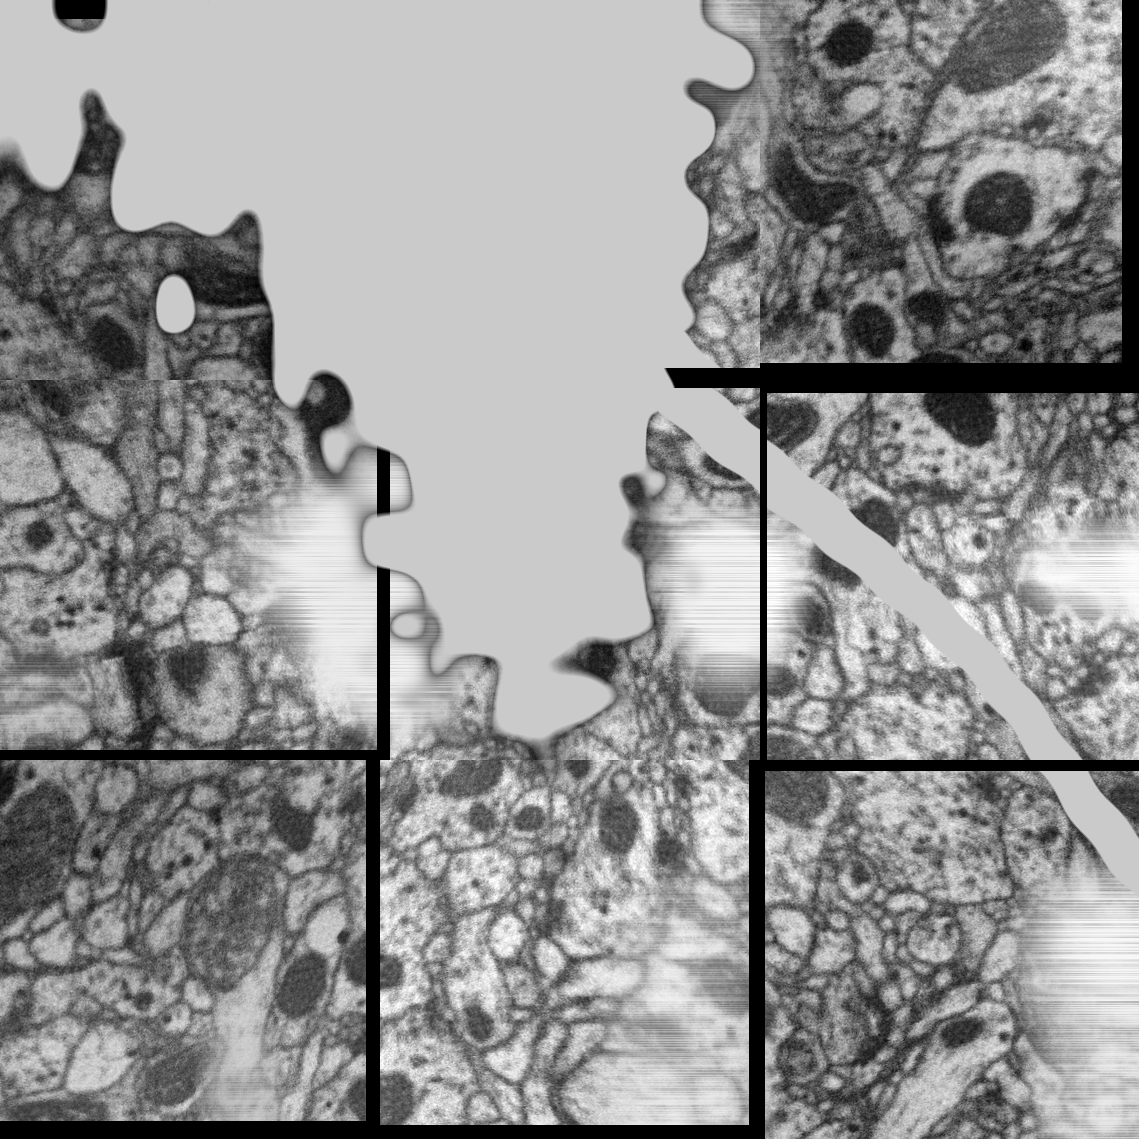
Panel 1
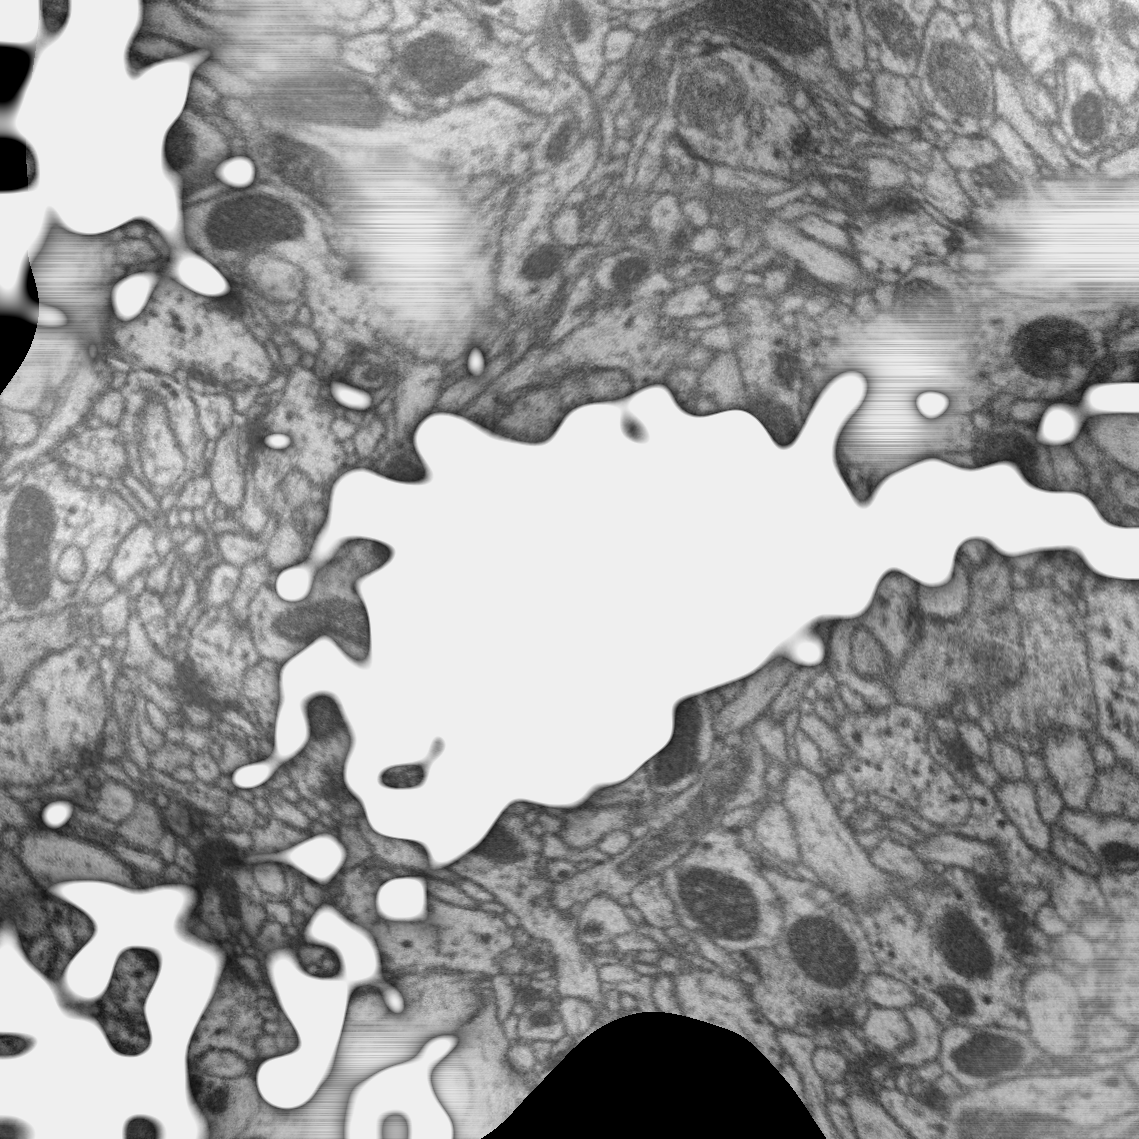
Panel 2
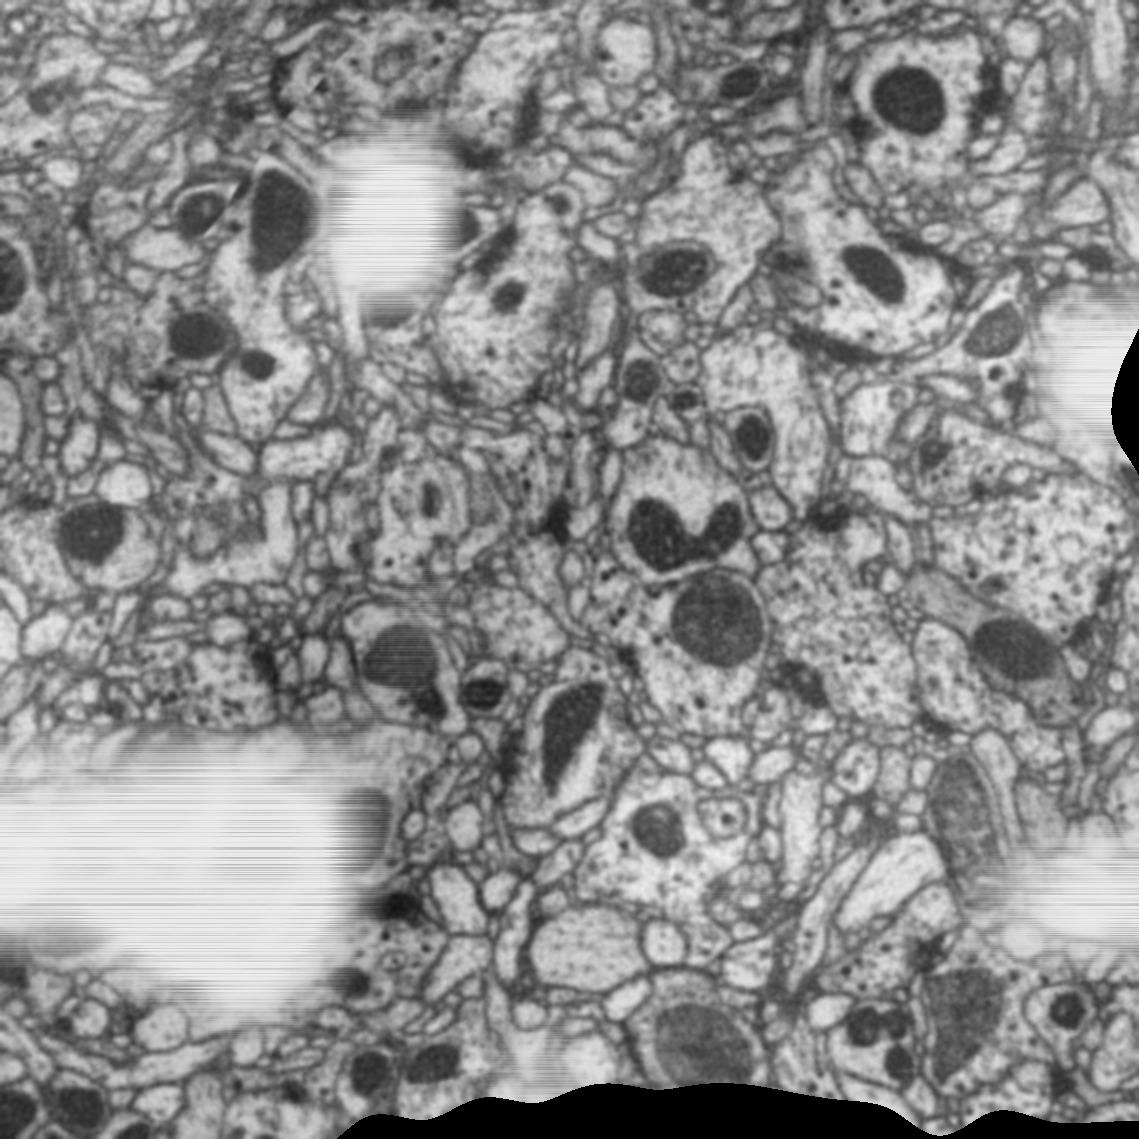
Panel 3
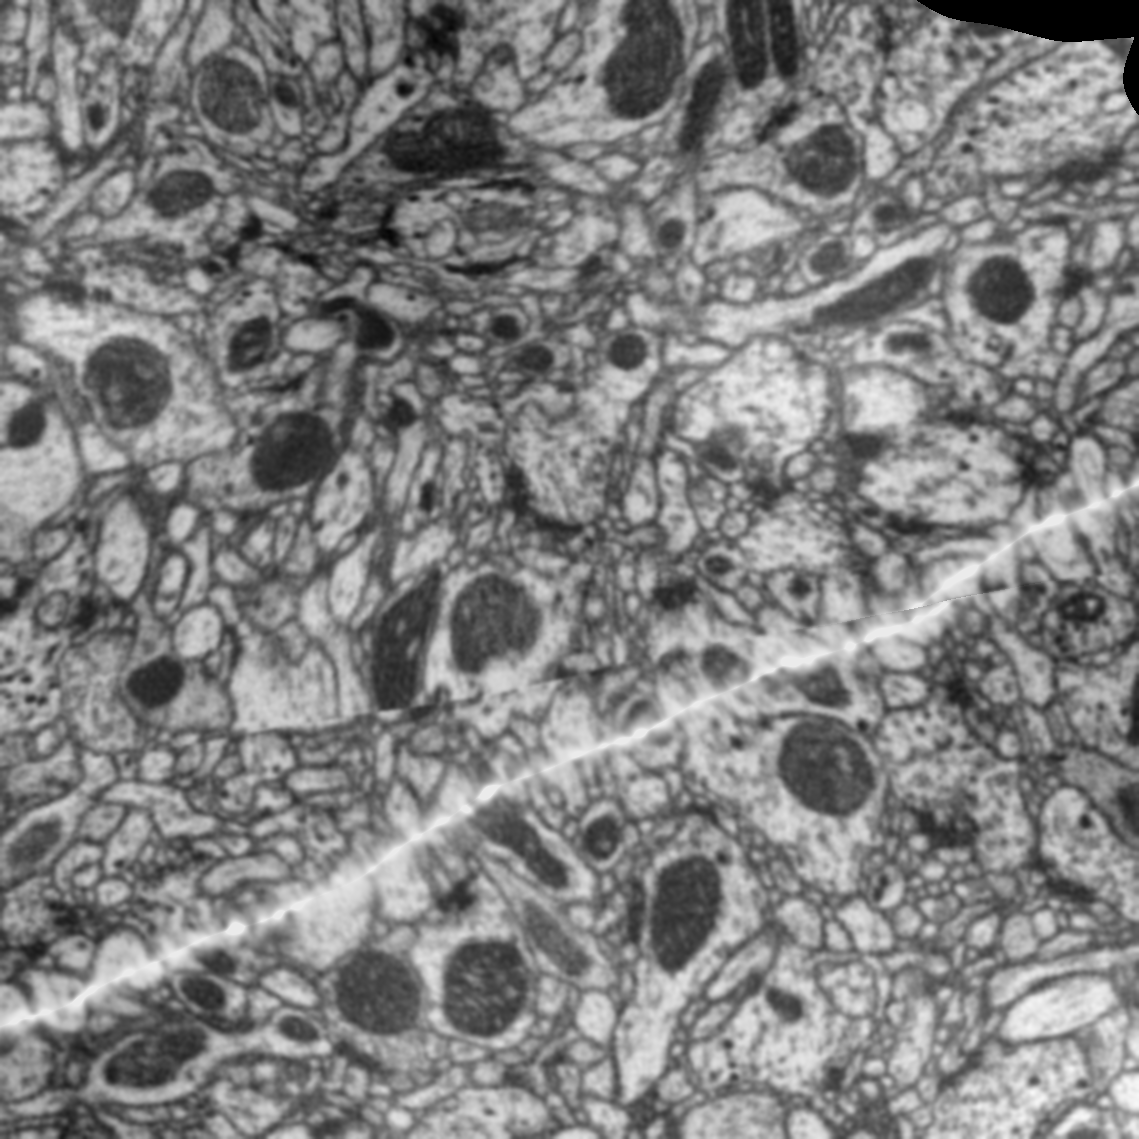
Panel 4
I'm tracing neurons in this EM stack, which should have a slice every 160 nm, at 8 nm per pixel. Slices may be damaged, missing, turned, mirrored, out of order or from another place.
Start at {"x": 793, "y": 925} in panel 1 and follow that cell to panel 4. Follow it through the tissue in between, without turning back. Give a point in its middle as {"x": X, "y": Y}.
{"x": 871, "y": 934}

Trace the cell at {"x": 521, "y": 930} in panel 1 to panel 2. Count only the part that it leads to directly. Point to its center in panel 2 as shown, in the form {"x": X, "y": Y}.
{"x": 601, "y": 921}

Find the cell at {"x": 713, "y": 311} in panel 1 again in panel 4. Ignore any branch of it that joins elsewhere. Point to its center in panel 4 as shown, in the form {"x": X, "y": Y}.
{"x": 704, "y": 355}

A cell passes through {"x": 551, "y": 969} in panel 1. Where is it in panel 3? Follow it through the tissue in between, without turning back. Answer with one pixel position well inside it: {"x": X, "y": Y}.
{"x": 537, "y": 842}

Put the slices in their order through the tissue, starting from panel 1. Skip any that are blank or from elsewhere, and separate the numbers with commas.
1, 3, 4, 2

